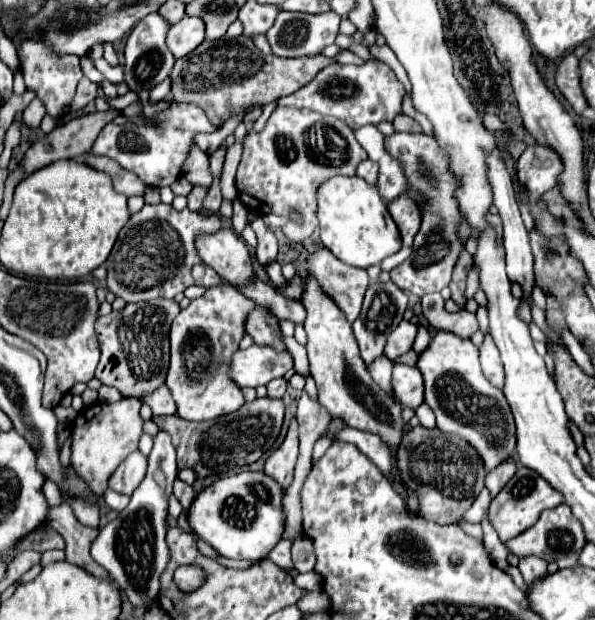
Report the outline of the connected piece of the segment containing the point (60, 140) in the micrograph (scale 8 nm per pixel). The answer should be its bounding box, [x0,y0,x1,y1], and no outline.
[23,111,115,175]

